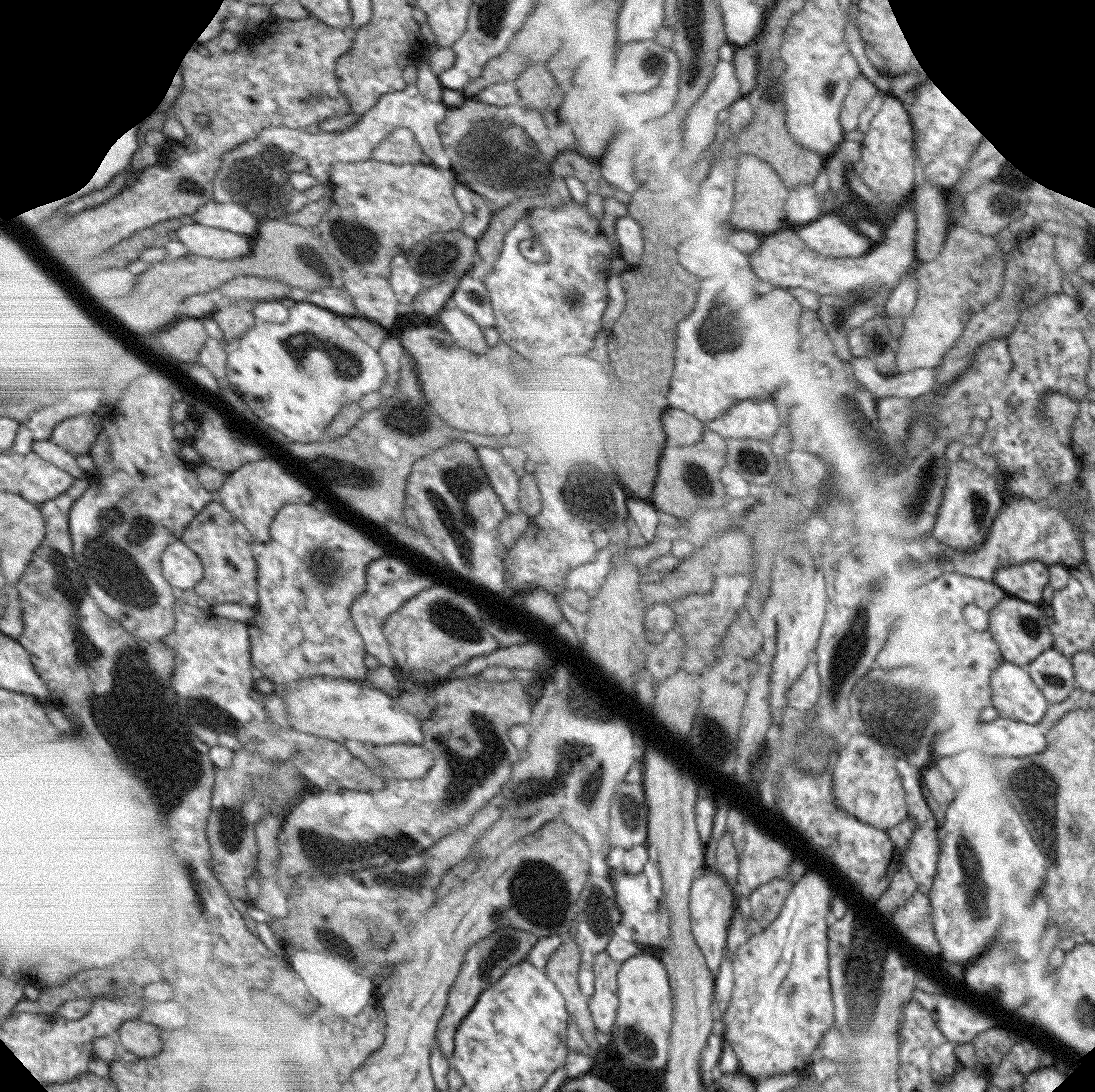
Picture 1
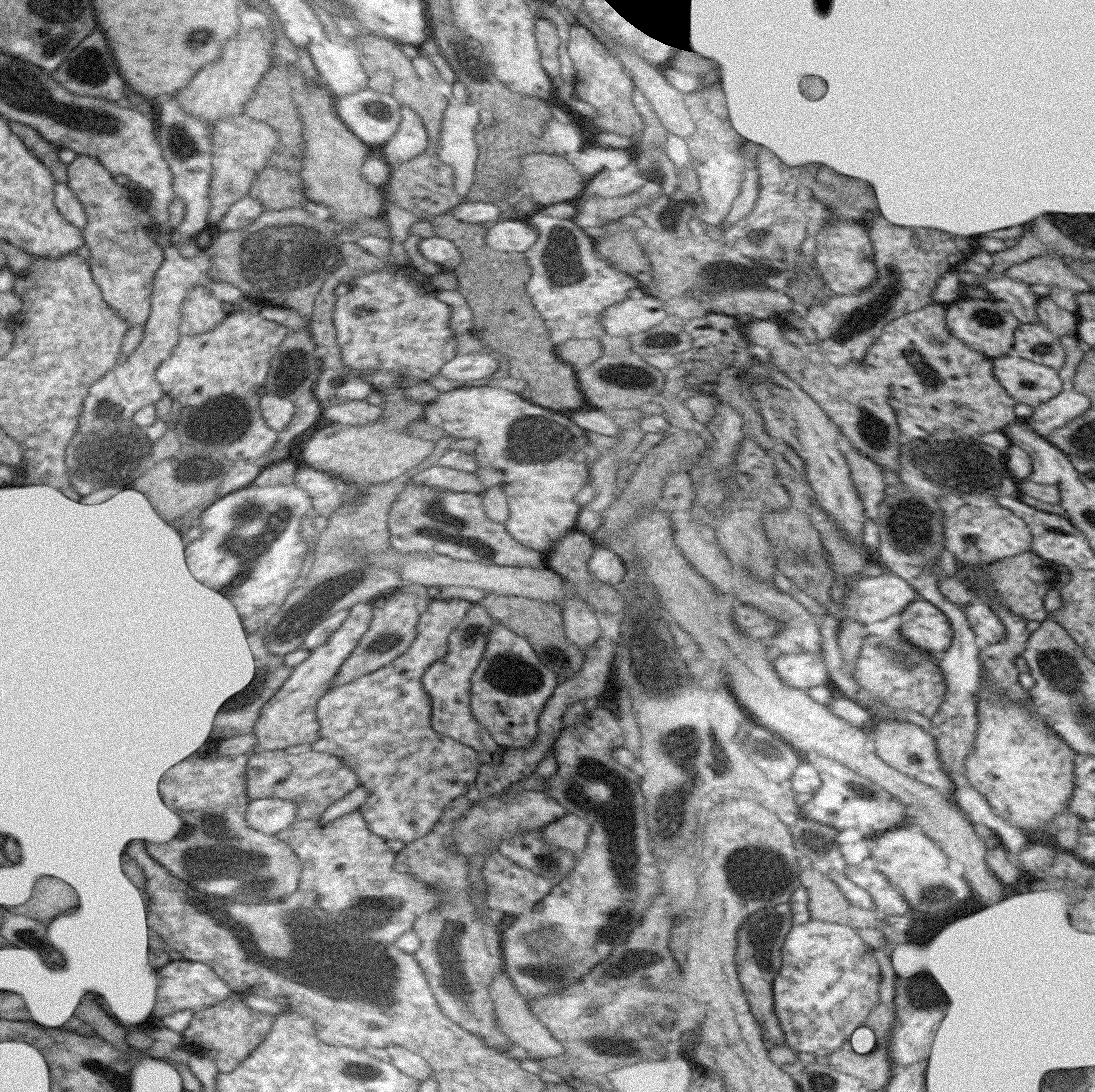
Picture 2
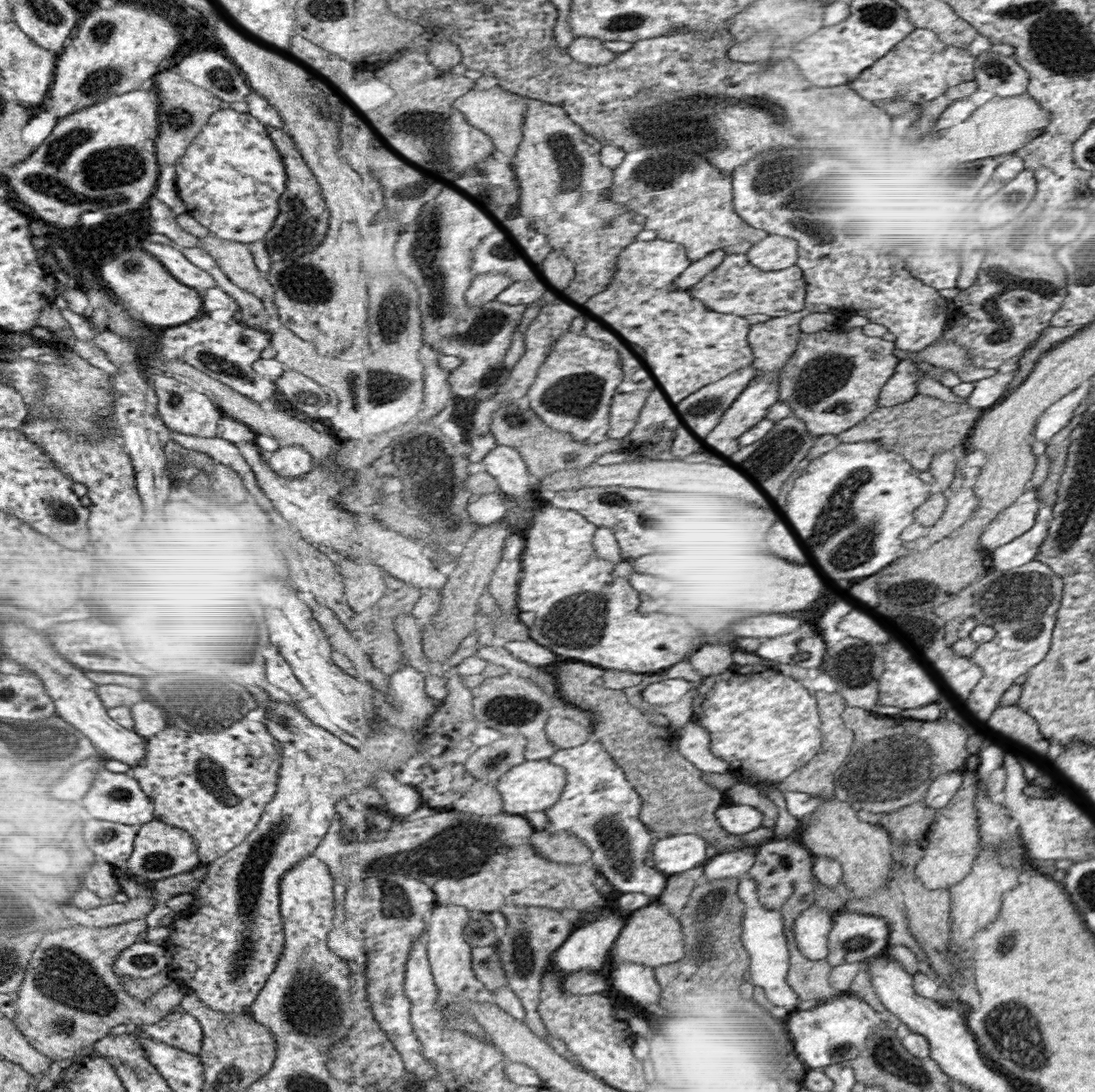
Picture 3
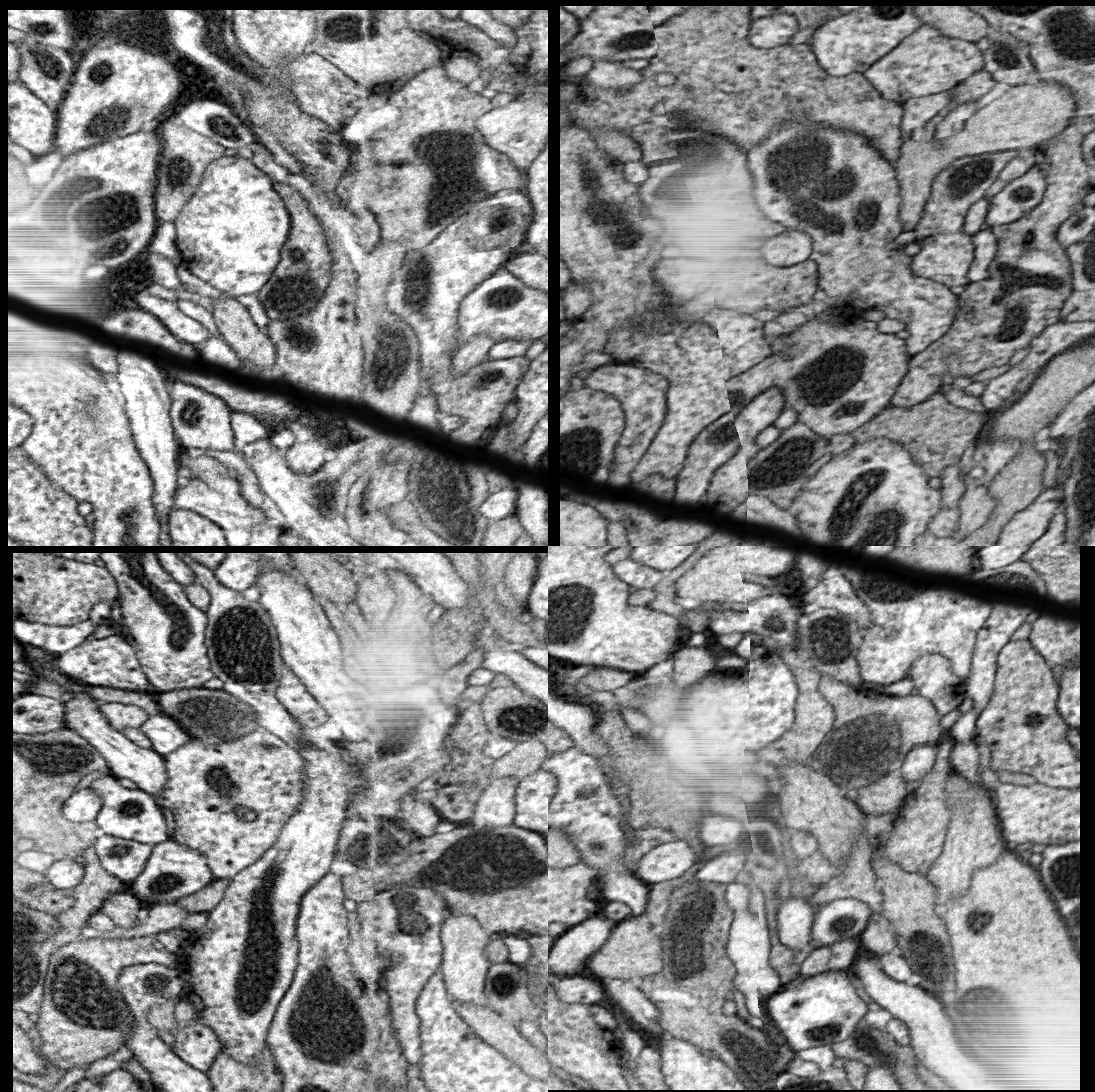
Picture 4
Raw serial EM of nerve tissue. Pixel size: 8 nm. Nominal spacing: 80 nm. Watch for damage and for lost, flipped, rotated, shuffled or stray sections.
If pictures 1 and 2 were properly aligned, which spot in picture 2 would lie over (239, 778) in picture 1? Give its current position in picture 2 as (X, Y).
(439, 950)

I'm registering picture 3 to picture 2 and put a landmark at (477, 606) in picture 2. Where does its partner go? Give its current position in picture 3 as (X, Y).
(617, 445)

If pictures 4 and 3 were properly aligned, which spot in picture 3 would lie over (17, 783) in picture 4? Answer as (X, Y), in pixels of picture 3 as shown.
(3, 764)

